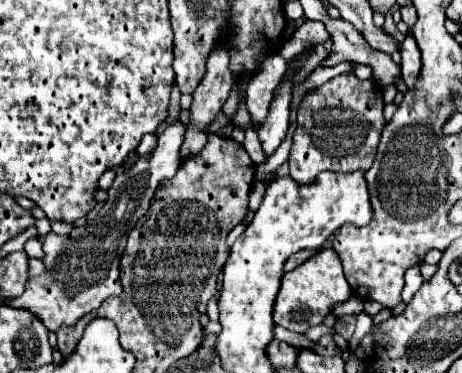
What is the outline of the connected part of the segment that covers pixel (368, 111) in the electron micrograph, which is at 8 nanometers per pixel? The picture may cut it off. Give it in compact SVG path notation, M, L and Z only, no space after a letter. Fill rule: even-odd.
M354 73L338 75L308 93L300 103L296 119L298 127L290 149L290 175L300 183L314 183L320 171L368 171L376 155L380 133L386 125L382 107L382 89L372 81L360 81ZM332 143L334 147L330 147Z

